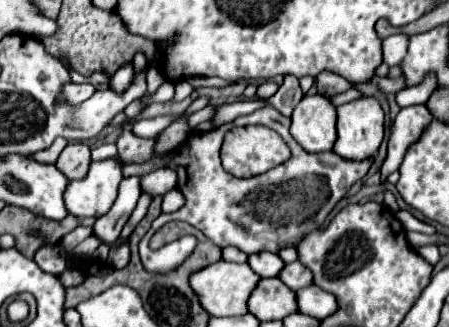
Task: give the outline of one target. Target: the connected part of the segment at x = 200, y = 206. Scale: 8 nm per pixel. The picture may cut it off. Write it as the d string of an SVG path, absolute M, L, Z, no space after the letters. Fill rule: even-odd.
M263 108L249 116L239 116L233 122L223 124L209 134L189 134L187 146L183 142L183 148L175 154L173 162L169 162L169 166L173 166L177 172L177 188L181 190L187 202L177 212L161 214L159 218L155 218L151 230L143 236L141 244L147 244L151 236L169 220L183 220L201 230L219 248L235 246L245 254L263 250L279 252L281 248L297 246L309 234L309 230L315 230L325 222L329 212L347 194L347 190L367 174L367 170L373 164L373 158L349 160L337 156L335 152L305 152L289 134L289 126L291 120L281 116L275 108ZM247 124L261 124L281 134L285 144L291 148L293 156L261 176L241 180L223 170L219 162L219 148L227 130L231 130L233 126Z

